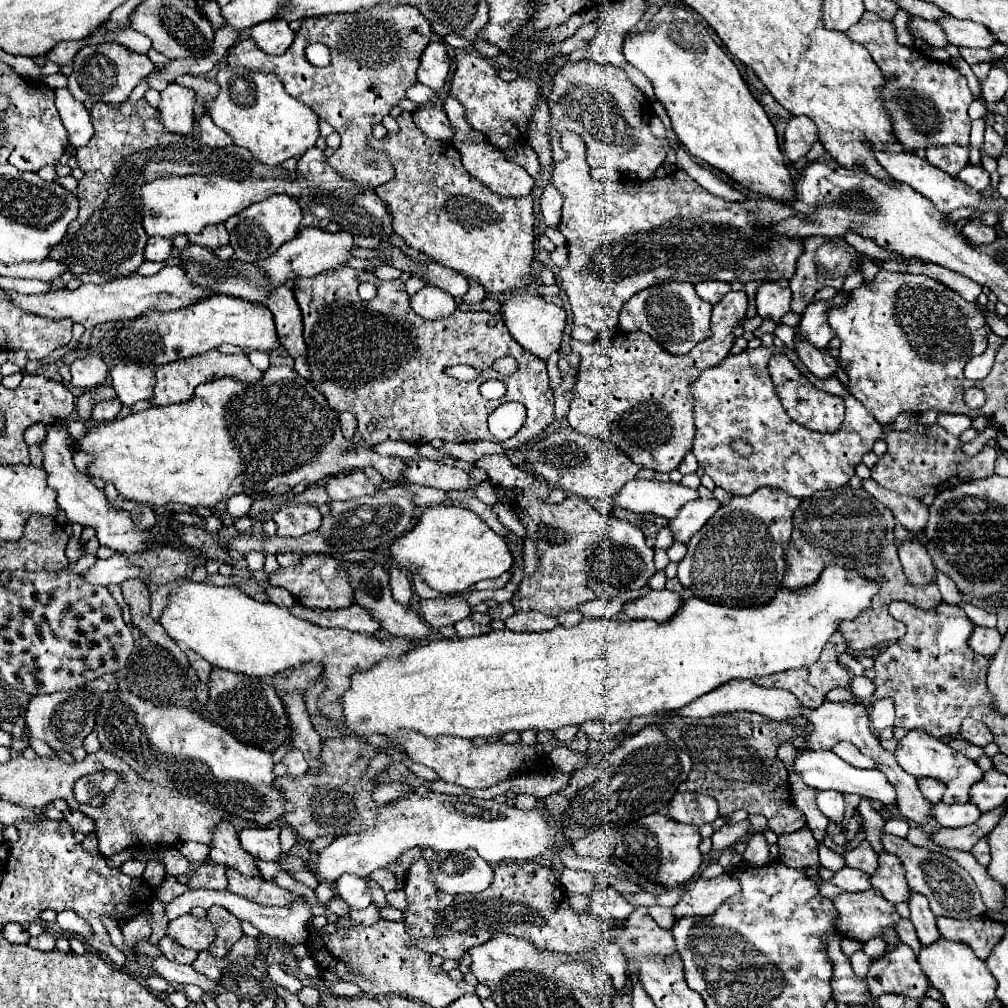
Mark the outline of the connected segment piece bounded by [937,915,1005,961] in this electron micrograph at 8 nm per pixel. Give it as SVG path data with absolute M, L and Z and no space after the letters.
M987 915L971 917L965 921L949 919L949 917L937 917L937 927L945 939L969 945L981 961L987 961L993 947L1005 935L1005 925L989 919Z

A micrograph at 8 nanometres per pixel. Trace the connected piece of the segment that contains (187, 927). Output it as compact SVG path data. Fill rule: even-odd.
M181 915L169 921L167 933L181 947L187 947L193 951L205 951L215 941L215 929L207 917L197 919L193 915Z

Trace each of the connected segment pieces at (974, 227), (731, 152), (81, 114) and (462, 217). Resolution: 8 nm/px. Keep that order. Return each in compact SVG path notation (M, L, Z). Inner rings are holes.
M979 219L967 221L967 225L963 227L963 233L965 233L965 237L969 237L969 241L973 241L975 245L979 245L979 243L989 243L989 241L993 241L993 237L997 237L995 227L983 225Z
M663 5L643 33L625 41L623 53L631 65L649 77L655 97L669 113L673 131L693 157L723 171L749 191L787 205L797 199L775 127L751 95L737 65L711 39L707 25L697 21L693 11Z
M67 89L55 91L55 105L59 111L61 123L69 133L69 143L73 147L83 147L93 137L89 111L83 107L83 103L73 99L73 95Z
M405 111L397 123L401 127L397 135L387 135L381 141L373 137L369 139L369 145L375 151L385 151L395 167L395 177L375 189L375 193L389 205L393 215L393 231L403 237L409 247L429 255L445 267L459 271L467 279L473 279L487 293L517 291L533 283L533 197L527 195L521 199L511 199L493 193L489 187L483 187L479 179L465 171L455 147L425 137L425 133L421 133L421 129L417 129L413 123L411 113Z

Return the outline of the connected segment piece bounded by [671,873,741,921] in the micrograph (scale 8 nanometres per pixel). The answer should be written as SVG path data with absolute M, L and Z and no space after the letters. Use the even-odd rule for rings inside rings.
M727 873L715 877L715 879L695 879L687 883L687 891L679 899L679 903L671 909L675 921L683 917L695 917L695 915L709 915L713 913L721 903L725 903L727 897L733 893L739 893L739 883L729 877Z

